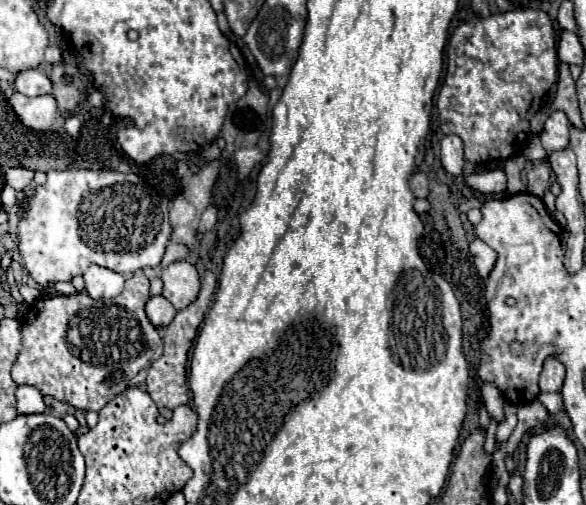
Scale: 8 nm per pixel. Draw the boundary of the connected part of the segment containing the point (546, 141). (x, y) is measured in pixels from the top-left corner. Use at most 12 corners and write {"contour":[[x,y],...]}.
{"contour":[[552,112],[540,132],[546,152],[568,146],[570,122]]}

